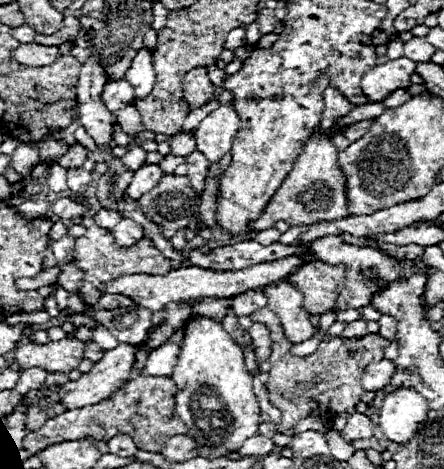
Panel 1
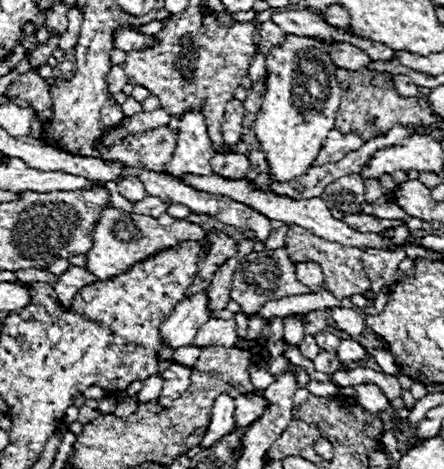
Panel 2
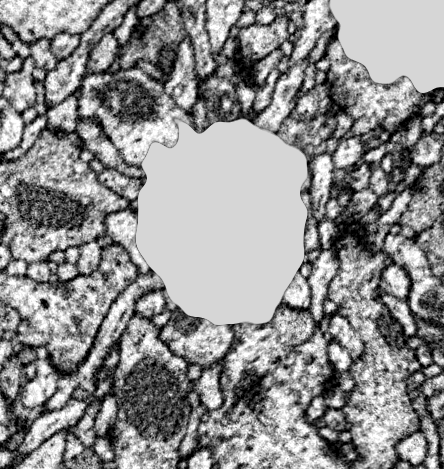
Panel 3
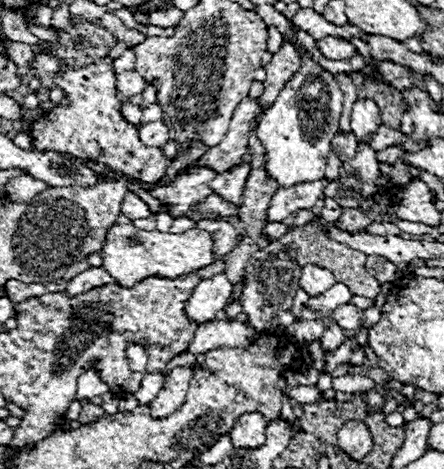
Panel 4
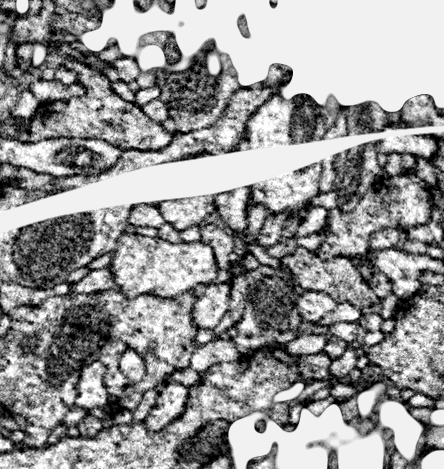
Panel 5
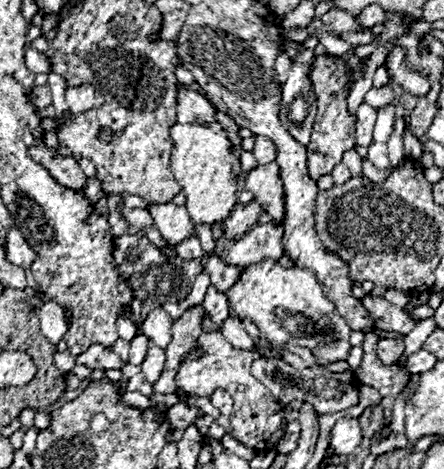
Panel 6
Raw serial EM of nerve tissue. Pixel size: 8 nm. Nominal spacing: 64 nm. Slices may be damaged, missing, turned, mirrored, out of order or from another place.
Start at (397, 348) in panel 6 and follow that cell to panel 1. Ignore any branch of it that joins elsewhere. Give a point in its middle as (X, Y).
(177, 449)

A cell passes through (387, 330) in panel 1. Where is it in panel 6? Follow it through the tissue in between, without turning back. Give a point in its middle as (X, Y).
(378, 155)

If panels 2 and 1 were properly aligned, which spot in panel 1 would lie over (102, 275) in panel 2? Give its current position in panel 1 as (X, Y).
(309, 142)

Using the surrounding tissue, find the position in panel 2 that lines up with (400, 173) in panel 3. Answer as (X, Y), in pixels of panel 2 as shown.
(345, 376)

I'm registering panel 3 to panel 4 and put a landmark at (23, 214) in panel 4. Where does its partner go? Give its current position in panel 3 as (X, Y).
(130, 417)

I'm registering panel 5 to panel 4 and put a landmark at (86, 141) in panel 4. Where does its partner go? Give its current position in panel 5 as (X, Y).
(87, 124)

